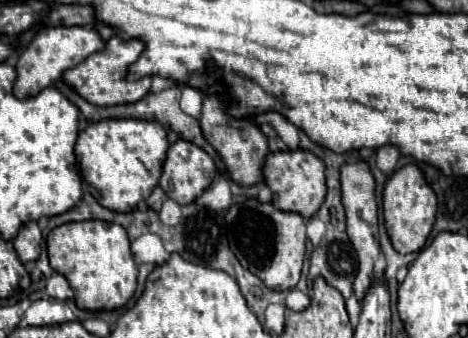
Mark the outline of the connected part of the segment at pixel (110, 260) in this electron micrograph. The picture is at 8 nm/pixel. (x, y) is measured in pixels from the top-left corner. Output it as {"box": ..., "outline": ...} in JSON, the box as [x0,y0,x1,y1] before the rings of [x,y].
{"box":[47,220,137,312],"outline":[[[105,220],[69,222],[49,232],[47,250],[51,268],[67,276],[79,308],[93,312],[117,310],[133,298],[137,286],[137,264],[133,262],[129,238],[123,226]]]}

